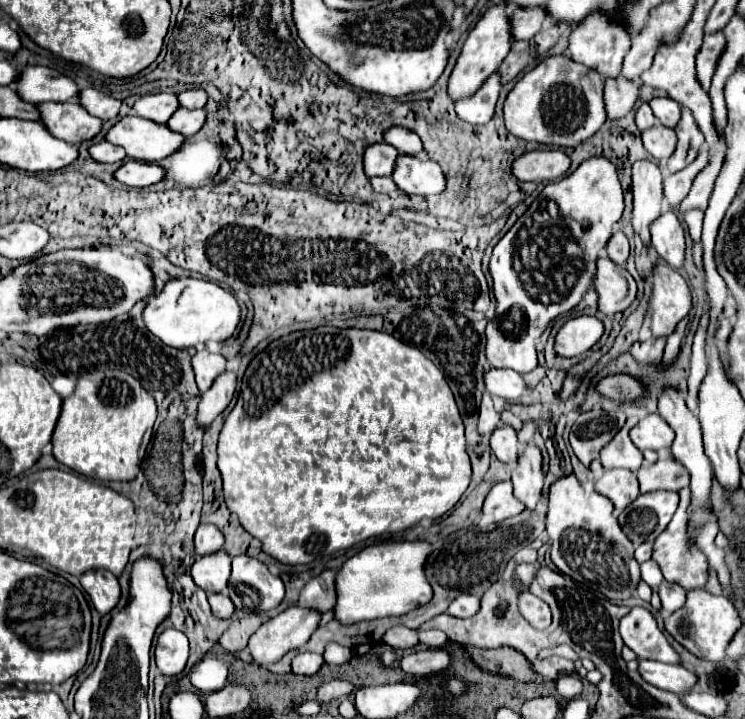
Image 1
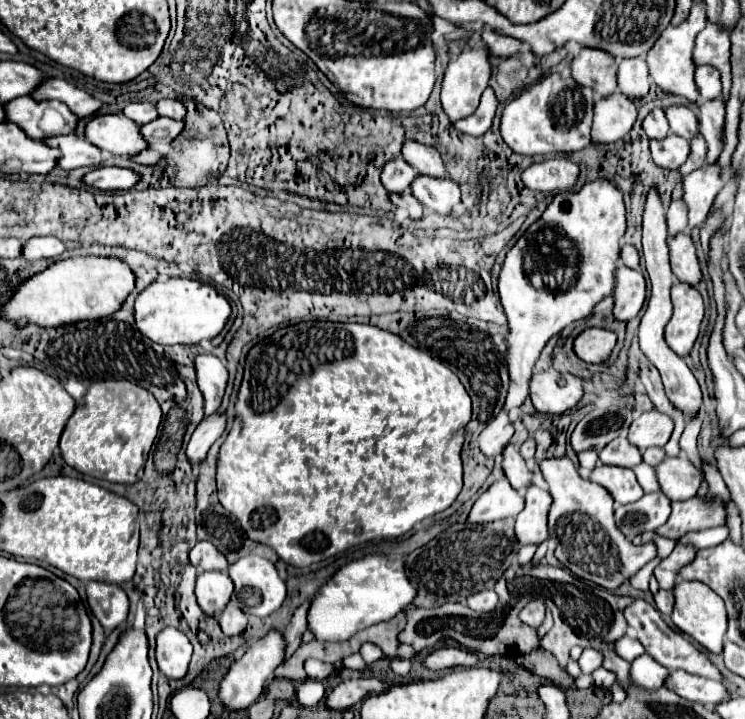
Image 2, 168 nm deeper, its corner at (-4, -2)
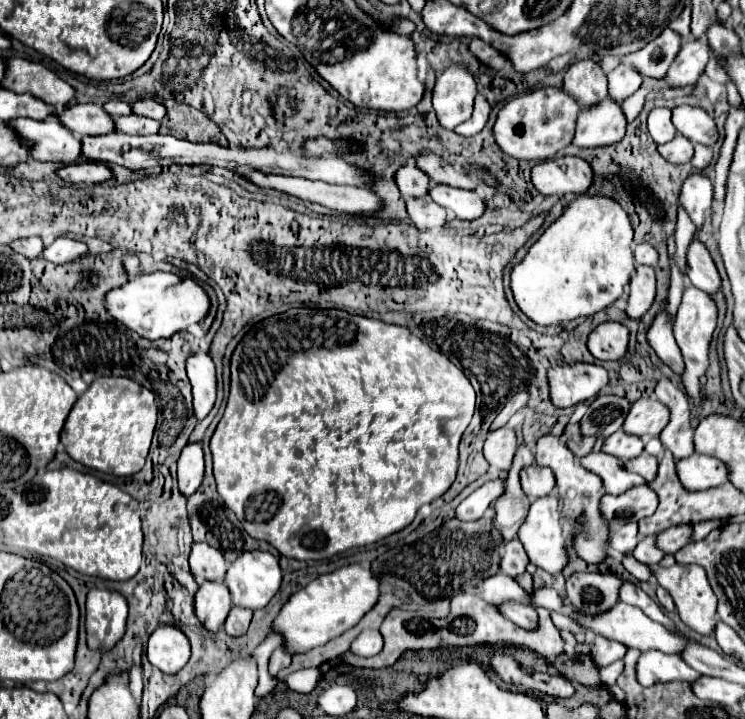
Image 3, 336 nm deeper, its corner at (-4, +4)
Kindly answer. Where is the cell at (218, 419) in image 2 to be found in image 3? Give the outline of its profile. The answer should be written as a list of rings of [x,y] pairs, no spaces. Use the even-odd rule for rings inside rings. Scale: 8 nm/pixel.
[[[189,443],[185,445],[181,457],[179,457],[179,469],[177,469],[177,487],[183,497],[191,497],[203,481],[203,451],[201,443]]]

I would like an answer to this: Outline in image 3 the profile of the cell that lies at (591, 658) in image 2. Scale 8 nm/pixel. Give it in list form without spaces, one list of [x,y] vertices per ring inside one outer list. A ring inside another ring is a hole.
[[[595,637],[591,647],[595,647],[595,661],[599,667],[607,667],[607,665],[623,659],[627,653],[627,647],[623,647],[623,643],[609,641],[603,637]]]

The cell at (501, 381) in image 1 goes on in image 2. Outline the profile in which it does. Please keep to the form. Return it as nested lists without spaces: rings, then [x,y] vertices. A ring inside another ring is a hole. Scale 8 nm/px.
[[[557,371],[535,373],[529,379],[529,399],[533,407],[541,413],[561,415],[567,409],[575,407],[575,403],[583,395],[583,381],[575,375],[561,375]]]

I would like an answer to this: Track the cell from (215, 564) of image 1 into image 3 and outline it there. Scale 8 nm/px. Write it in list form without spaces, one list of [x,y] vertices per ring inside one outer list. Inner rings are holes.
[[[203,583],[195,595],[195,615],[201,625],[215,633],[223,627],[231,609],[231,597],[223,583]]]

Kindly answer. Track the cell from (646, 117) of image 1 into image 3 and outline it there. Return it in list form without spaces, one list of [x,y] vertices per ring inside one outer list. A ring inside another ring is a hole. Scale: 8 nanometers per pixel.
[[[665,107],[653,109],[647,123],[649,123],[649,133],[651,133],[651,137],[655,139],[657,145],[663,145],[677,135],[677,131],[671,123],[671,109],[665,109]]]

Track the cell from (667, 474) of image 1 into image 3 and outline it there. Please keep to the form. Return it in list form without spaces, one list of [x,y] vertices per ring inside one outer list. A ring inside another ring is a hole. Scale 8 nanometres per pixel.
[[[695,453],[677,461],[677,475],[687,489],[699,491],[727,483],[729,467],[721,459]]]

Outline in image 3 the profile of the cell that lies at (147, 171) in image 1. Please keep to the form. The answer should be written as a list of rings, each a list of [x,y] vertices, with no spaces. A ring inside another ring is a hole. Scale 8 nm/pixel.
[[[79,161],[61,167],[57,175],[67,183],[103,183],[111,177],[111,171],[103,163]]]

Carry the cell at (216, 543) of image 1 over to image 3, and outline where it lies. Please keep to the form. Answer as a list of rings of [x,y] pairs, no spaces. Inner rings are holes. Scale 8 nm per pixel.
[[[195,543],[189,555],[189,567],[197,581],[223,581],[227,571],[223,555],[207,543]]]

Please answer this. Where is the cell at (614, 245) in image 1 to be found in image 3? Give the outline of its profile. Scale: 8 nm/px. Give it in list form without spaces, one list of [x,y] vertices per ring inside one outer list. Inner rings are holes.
[[[641,243],[635,247],[635,259],[639,265],[657,265],[657,259],[659,259],[659,253],[655,247],[651,247],[649,243]]]

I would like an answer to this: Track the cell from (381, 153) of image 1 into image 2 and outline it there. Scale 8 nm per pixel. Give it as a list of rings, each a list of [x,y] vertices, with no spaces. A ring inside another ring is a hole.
[[[391,159],[383,165],[381,183],[387,191],[403,193],[403,191],[409,191],[409,185],[411,185],[415,175],[417,175],[417,171],[411,165],[407,165],[407,161]]]

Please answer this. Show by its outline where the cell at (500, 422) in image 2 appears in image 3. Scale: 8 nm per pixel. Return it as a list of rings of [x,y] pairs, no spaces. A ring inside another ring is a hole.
[[[501,427],[499,431],[491,431],[485,441],[485,459],[491,467],[497,467],[499,471],[509,471],[515,451],[517,451],[517,439],[515,431]]]

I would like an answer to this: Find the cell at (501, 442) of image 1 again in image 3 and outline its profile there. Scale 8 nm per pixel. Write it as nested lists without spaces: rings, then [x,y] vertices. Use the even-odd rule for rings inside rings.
[[[539,465],[525,467],[521,471],[521,487],[531,501],[539,497],[547,497],[555,489],[553,471],[549,467],[539,467]]]

